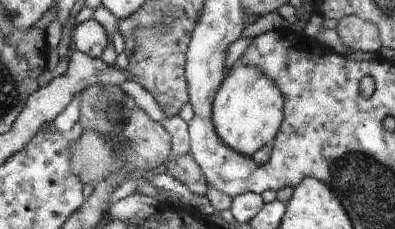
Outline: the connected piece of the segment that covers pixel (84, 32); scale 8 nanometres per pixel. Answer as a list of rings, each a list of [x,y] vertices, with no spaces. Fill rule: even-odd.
[[[93,18],[77,25],[73,31],[72,48],[88,54],[90,57],[99,58],[103,48],[107,46],[107,34],[101,24]]]

